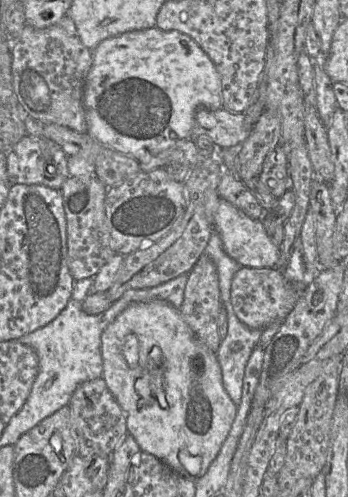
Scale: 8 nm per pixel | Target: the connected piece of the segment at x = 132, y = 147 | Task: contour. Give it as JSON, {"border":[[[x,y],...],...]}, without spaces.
{"border":[[[157,27],[125,32],[123,34],[107,38],[101,41],[93,52],[93,63],[87,75],[84,88],[84,107],[87,121],[87,132],[99,143],[126,155],[134,157],[136,160],[149,160],[158,153],[168,149],[177,141],[188,139],[192,136],[195,125],[195,113],[199,108],[218,110],[222,108],[222,85],[220,76],[208,55],[204,50],[188,35],[171,30],[163,31]]]}

